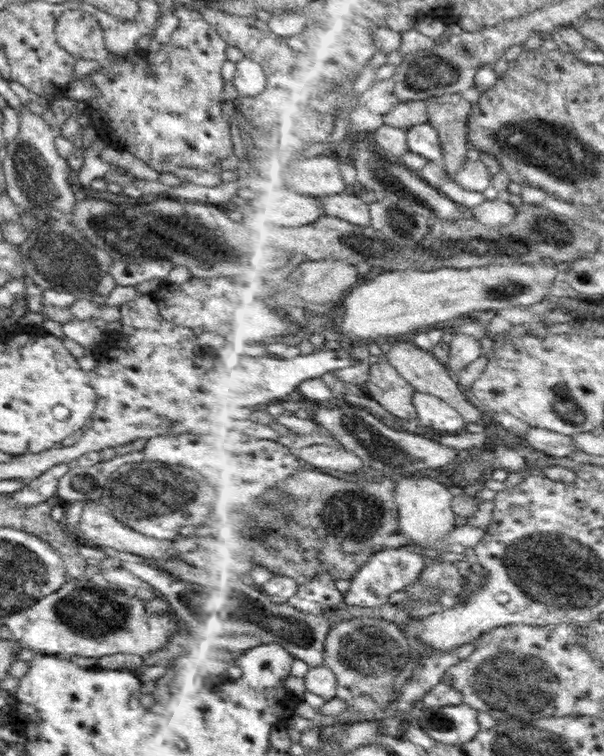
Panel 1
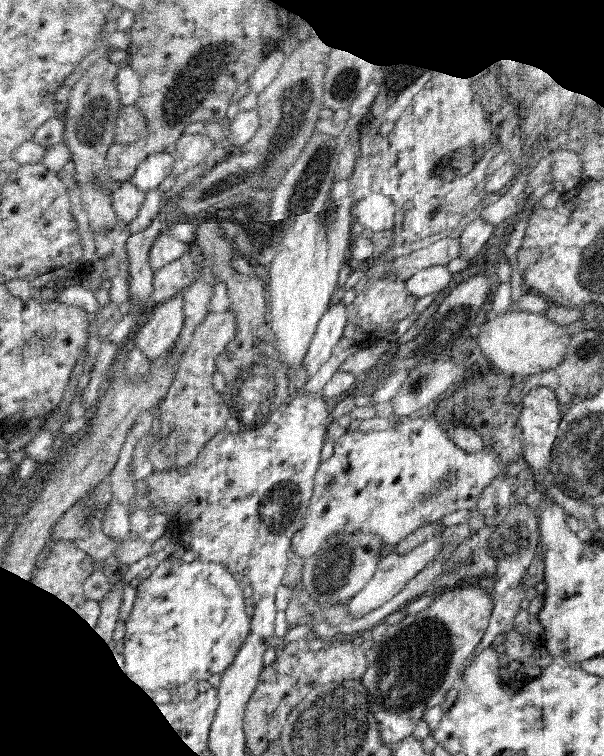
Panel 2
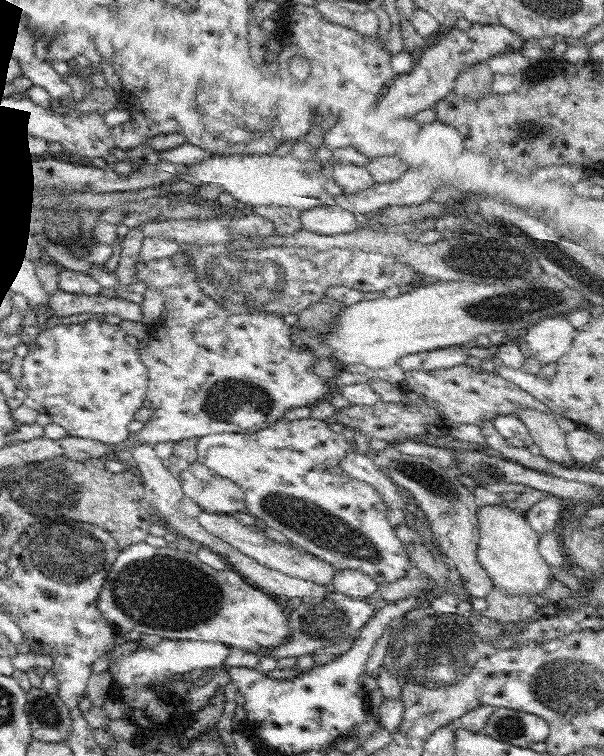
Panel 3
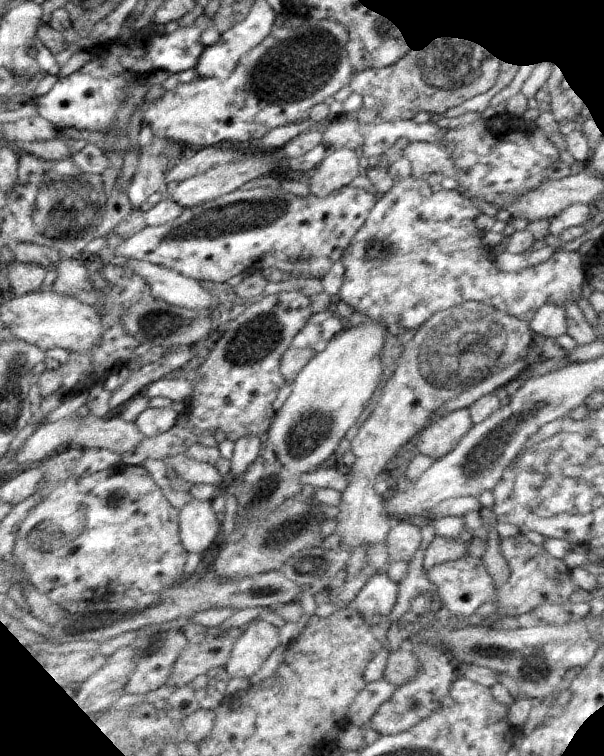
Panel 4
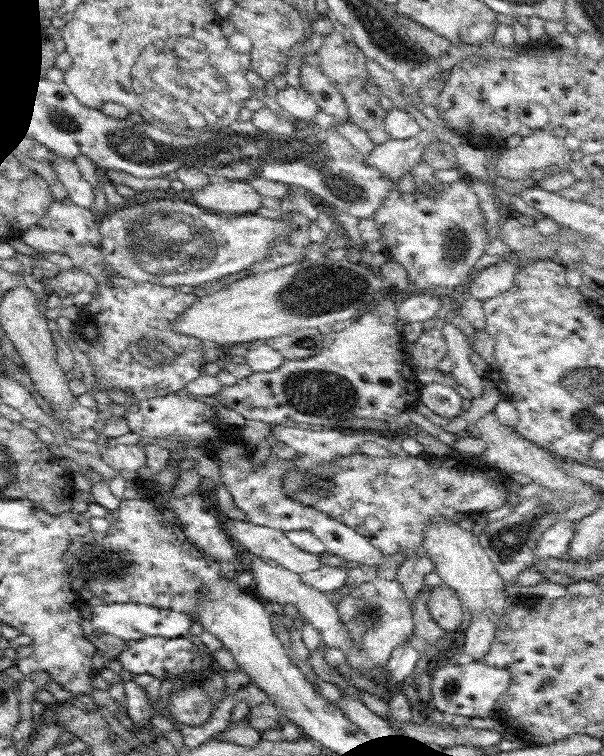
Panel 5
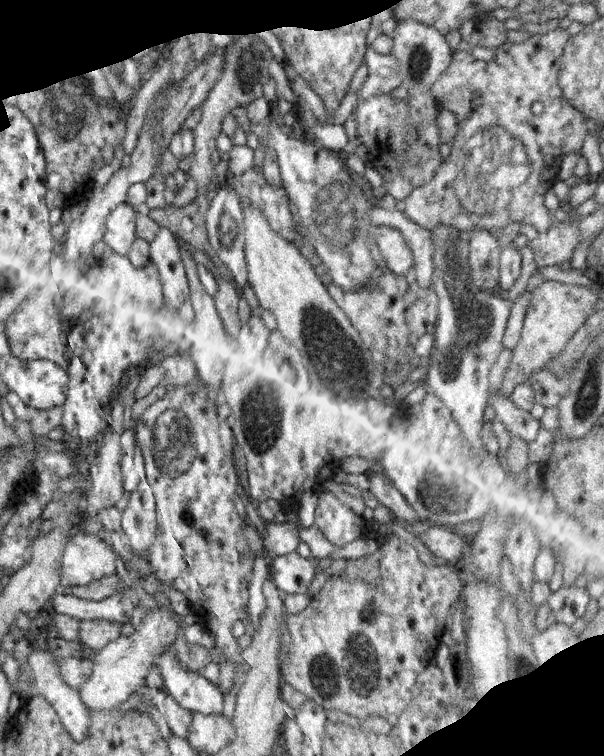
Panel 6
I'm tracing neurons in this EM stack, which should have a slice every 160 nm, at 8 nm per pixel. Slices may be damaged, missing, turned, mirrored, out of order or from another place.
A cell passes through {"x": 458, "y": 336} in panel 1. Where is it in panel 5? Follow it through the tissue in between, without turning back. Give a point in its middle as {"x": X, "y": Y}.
{"x": 494, "y": 281}

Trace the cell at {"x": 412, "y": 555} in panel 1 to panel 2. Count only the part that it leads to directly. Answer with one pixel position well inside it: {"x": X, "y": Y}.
{"x": 554, "y": 734}

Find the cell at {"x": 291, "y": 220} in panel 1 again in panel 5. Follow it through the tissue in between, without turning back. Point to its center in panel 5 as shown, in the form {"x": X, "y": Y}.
{"x": 224, "y": 198}

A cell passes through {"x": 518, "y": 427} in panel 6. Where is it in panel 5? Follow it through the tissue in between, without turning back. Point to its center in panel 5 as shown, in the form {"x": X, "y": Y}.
{"x": 393, "y": 159}

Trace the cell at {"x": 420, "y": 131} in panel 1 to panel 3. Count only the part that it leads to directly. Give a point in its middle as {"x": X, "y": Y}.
{"x": 435, "y": 140}

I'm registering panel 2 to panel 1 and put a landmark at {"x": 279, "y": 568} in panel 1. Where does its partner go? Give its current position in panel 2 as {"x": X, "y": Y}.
{"x": 476, "y": 495}

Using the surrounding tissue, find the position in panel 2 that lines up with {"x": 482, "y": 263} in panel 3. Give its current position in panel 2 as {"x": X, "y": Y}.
{"x": 276, "y": 226}

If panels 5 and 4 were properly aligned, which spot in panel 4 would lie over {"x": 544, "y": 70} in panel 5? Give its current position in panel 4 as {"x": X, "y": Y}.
{"x": 304, "y": 730}

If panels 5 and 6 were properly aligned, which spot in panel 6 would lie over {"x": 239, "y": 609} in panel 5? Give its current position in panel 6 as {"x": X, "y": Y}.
{"x": 38, "y": 429}

